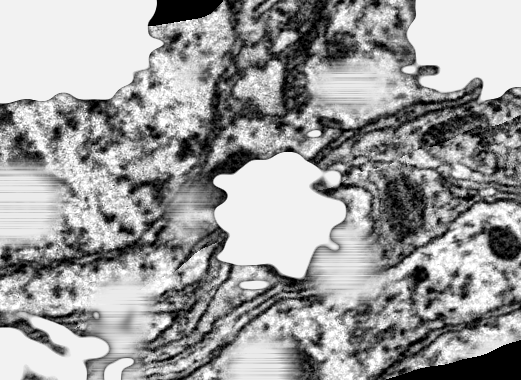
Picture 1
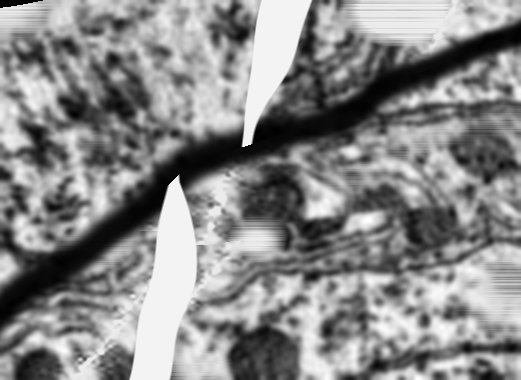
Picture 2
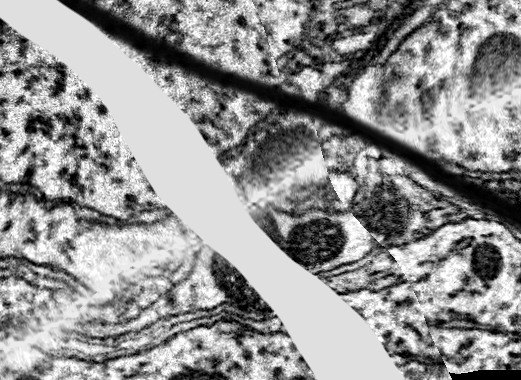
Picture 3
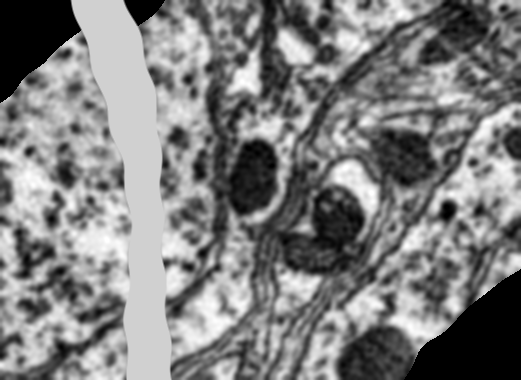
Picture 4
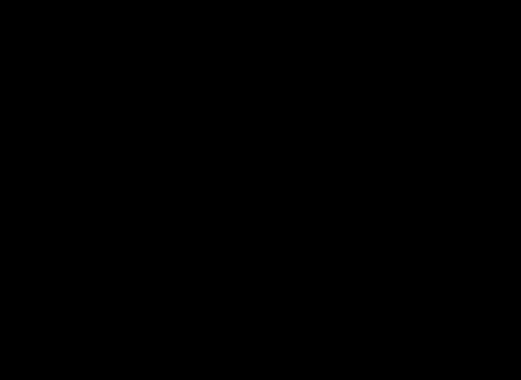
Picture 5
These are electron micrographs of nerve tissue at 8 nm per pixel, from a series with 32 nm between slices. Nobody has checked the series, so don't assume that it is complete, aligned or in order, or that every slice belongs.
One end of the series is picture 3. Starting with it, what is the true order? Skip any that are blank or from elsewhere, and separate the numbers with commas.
3, 4, 1, 2

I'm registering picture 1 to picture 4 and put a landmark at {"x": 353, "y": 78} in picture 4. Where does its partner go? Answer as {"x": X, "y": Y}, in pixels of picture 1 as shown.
{"x": 362, "y": 132}

